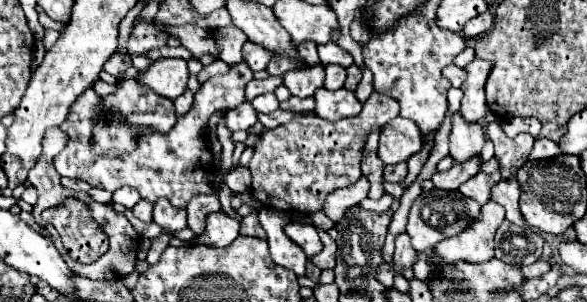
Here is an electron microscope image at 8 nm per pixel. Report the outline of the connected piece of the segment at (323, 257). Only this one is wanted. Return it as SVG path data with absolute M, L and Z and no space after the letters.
M320 231L320 237L324 243L324 249L312 257L312 263L318 269L334 269L334 265L336 265L336 243L326 231Z

